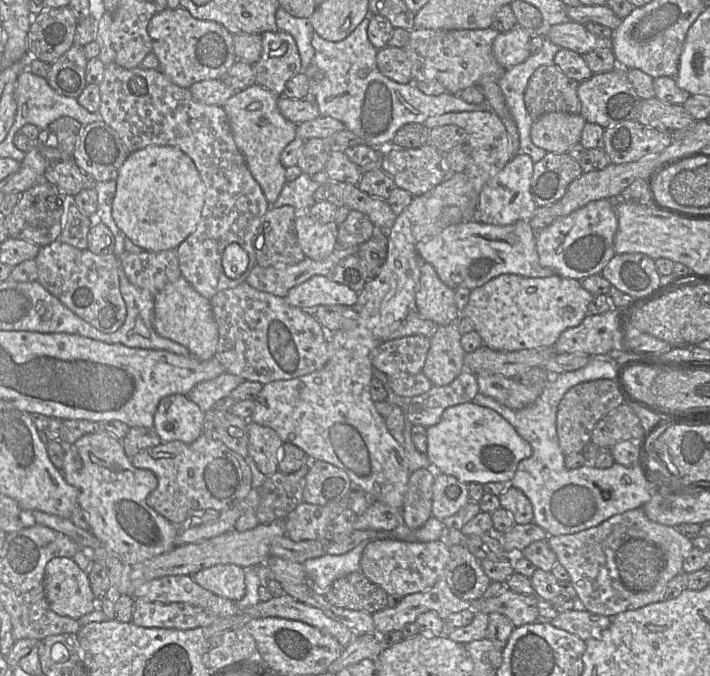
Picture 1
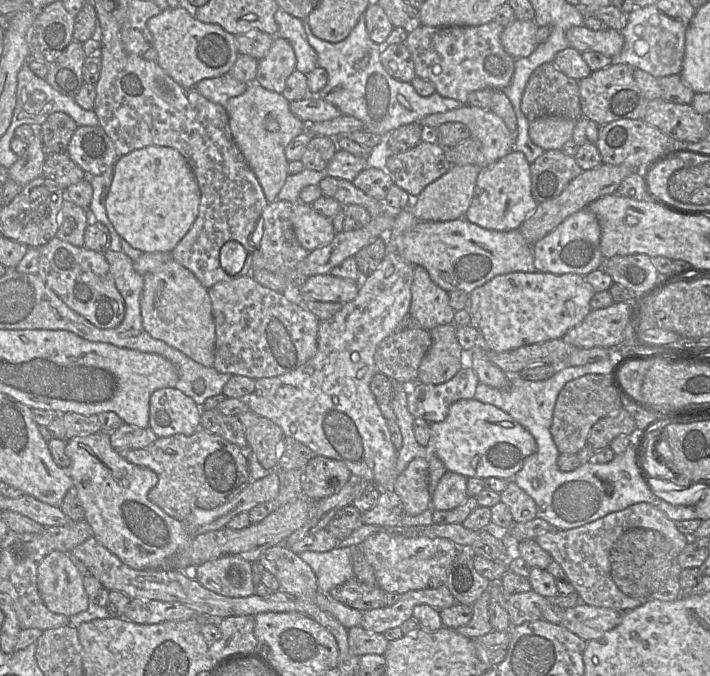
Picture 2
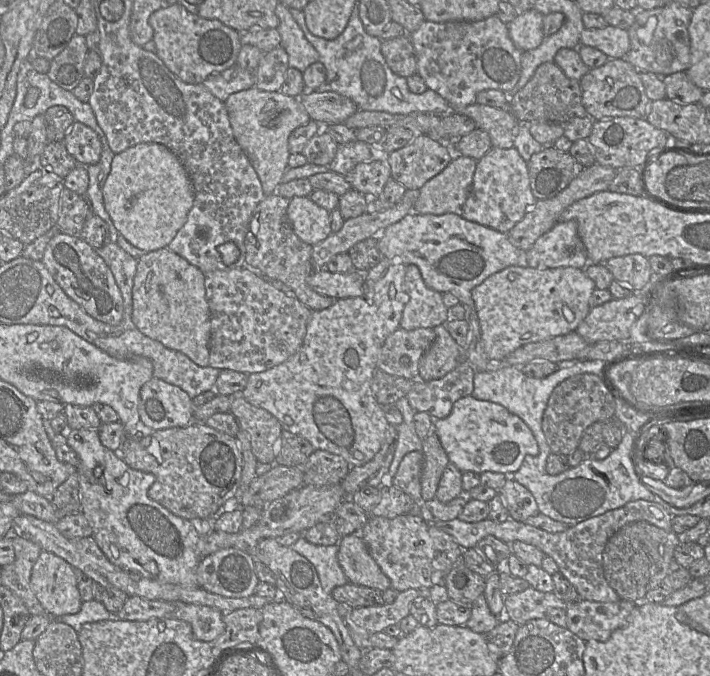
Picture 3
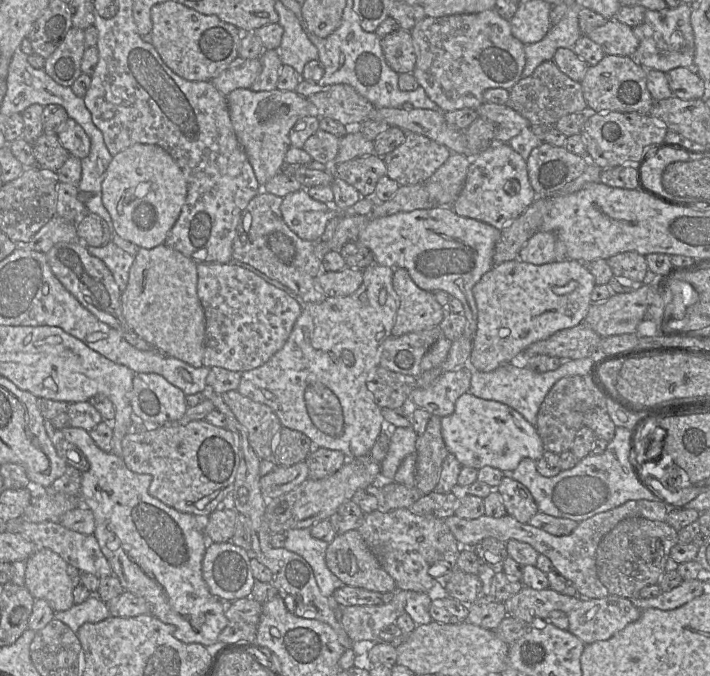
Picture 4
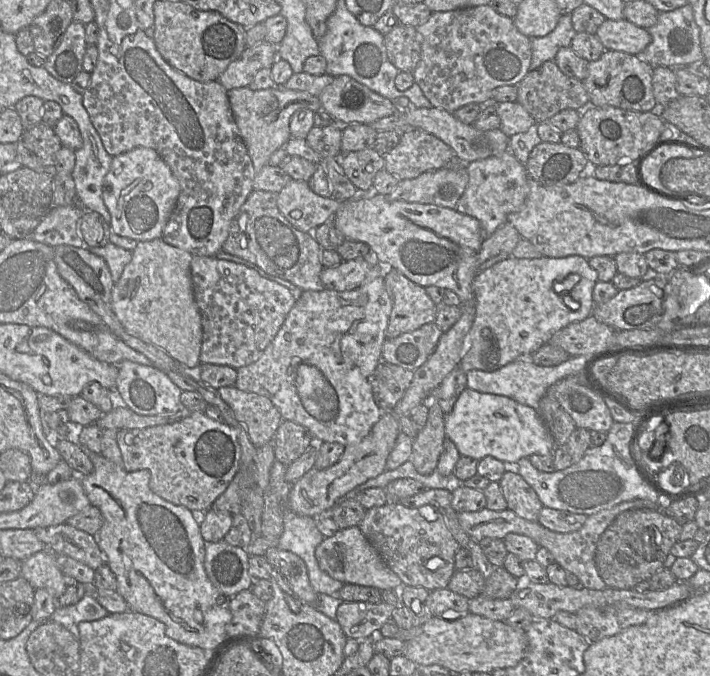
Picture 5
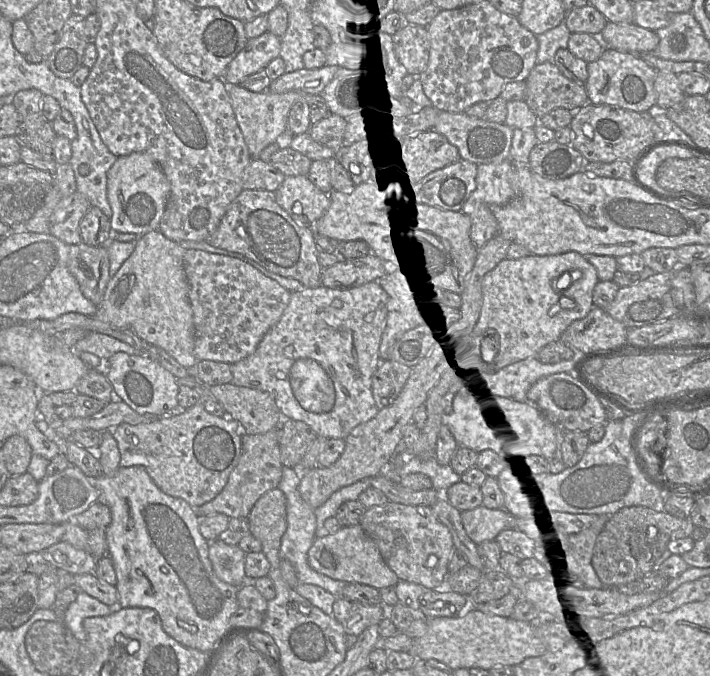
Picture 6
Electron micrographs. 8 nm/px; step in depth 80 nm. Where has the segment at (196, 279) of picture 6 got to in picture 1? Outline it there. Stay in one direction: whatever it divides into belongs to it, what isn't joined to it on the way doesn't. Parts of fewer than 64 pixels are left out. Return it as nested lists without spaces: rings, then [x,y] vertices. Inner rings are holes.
[[[247,282],[219,291],[211,299],[211,307],[219,333],[215,358],[226,373],[237,375],[244,380],[266,384],[277,380],[290,380],[322,369],[330,358],[330,346],[325,328],[310,310],[290,305],[284,297],[263,292]]]

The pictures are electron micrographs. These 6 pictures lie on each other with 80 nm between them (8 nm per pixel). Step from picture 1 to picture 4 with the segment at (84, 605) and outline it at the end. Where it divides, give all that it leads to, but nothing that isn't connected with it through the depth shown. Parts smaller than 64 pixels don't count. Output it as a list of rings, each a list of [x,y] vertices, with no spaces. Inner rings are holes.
[[[38,548],[26,560],[26,588],[34,599],[47,601],[54,612],[74,605],[73,584],[67,568],[66,561],[48,548]]]

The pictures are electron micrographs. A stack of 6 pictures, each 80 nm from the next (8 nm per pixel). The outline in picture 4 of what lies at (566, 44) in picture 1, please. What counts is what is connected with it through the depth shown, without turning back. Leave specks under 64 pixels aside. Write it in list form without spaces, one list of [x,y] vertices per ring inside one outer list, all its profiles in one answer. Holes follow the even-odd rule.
[[[614,18],[586,34],[606,55],[631,57],[639,46],[634,31]]]

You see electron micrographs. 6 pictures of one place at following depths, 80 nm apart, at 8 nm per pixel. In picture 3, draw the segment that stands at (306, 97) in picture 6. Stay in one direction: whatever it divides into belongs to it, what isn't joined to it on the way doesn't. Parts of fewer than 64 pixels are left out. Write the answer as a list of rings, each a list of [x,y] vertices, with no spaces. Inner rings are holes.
[[[255,86],[231,94],[225,101],[228,120],[234,138],[254,167],[265,196],[275,193],[288,167],[290,134],[307,124],[310,117],[299,98],[284,95],[280,91],[261,91]]]

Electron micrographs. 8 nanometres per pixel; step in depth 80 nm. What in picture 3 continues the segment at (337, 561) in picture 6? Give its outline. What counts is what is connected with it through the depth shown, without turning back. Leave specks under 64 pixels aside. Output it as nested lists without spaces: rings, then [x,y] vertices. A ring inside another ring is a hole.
[[[359,533],[341,537],[338,547],[337,559],[348,583],[370,587],[381,592],[391,588],[389,578],[372,558]]]

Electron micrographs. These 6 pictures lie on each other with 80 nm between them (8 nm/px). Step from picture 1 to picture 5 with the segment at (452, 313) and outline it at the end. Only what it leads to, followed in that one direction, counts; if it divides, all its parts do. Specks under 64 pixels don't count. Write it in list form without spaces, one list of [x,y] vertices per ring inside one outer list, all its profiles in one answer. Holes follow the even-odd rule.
[[[394,268],[384,269],[384,285],[392,300],[386,339],[396,338],[435,322],[438,306],[424,287]]]

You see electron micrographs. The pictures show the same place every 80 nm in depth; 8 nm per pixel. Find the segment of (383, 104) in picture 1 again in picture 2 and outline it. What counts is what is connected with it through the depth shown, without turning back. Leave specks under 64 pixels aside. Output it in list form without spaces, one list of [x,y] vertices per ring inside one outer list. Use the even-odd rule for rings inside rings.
[[[278,8],[274,18],[278,25],[277,36],[287,40],[294,50],[296,70],[304,75],[316,67],[326,70],[327,83],[316,96],[334,105],[342,115],[360,120],[364,125],[364,130],[385,138],[391,131],[402,125],[419,123],[430,114],[447,112],[463,105],[459,101],[442,97],[437,92],[426,97],[420,96],[411,83],[391,77],[380,61],[382,46],[369,38],[363,16],[359,18],[348,37],[337,43],[317,38],[310,29],[303,27],[302,20],[289,15],[281,8]],[[398,95],[405,98],[410,109],[399,101]]]

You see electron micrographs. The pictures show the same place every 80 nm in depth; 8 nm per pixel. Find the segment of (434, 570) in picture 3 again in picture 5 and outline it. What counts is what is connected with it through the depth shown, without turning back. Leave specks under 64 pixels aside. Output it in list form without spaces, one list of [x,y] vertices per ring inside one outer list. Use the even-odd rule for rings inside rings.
[[[387,503],[366,510],[358,525],[387,566],[400,578],[402,586],[433,591],[448,587],[455,570],[455,556],[460,545],[445,524],[443,515],[434,521],[423,518],[417,508]]]

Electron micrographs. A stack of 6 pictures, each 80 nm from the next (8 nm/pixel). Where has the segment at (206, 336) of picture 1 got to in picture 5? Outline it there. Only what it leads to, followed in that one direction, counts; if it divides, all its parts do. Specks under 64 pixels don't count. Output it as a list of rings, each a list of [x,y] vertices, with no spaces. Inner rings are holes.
[[[162,238],[139,241],[132,252],[131,261],[125,266],[120,279],[114,283],[111,292],[112,310],[127,332],[145,343],[163,349],[173,359],[187,367],[200,365],[203,335],[201,314],[192,285],[190,267],[192,256],[190,252],[172,246]]]

